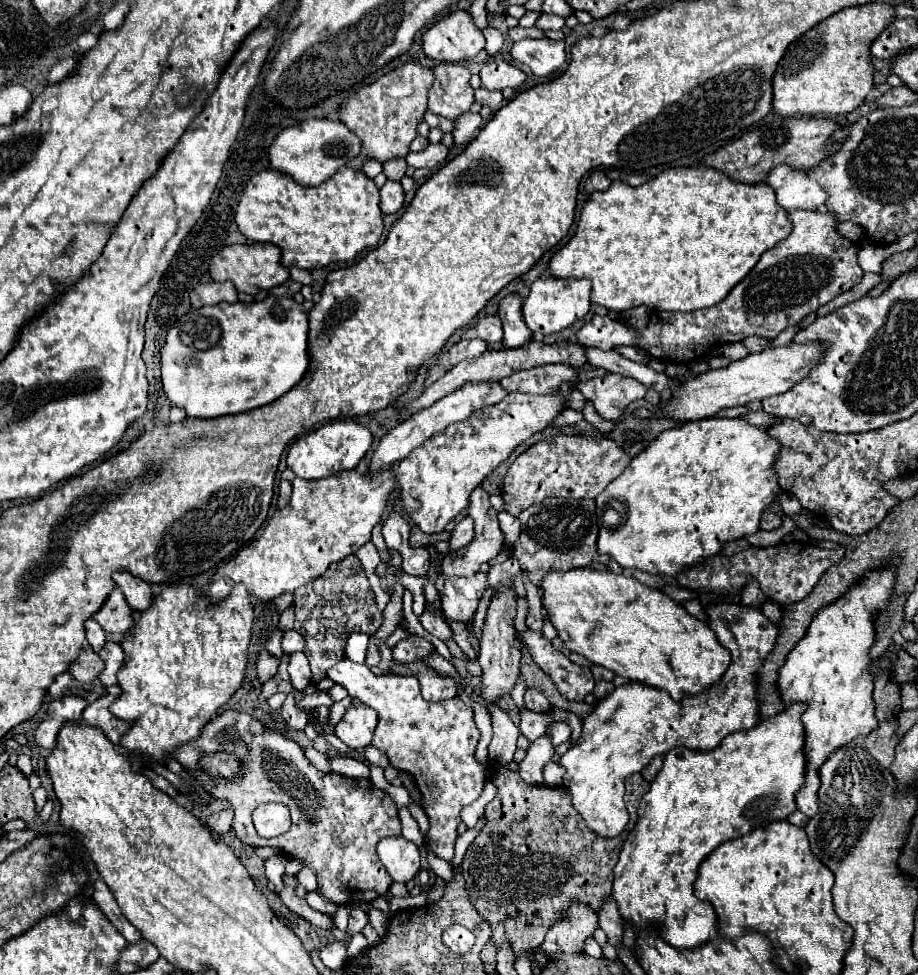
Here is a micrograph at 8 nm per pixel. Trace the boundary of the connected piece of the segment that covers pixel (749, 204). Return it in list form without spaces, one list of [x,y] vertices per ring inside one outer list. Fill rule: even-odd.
[[[702,164],[692,166],[672,167],[666,169],[666,172],[658,174],[656,178],[648,180],[646,184],[634,188],[628,186],[626,182],[612,182],[610,188],[604,192],[592,192],[588,202],[582,208],[578,226],[574,236],[570,238],[570,242],[566,246],[562,246],[548,262],[548,272],[552,278],[586,278],[592,282],[592,294],[590,294],[590,302],[604,306],[606,310],[614,310],[614,312],[624,312],[636,306],[648,306],[648,308],[658,308],[658,310],[666,310],[666,312],[694,312],[694,310],[702,310],[702,308],[710,308],[714,304],[718,304],[718,300],[726,298],[728,292],[734,288],[734,284],[738,284],[750,270],[752,266],[760,260],[760,254],[768,248],[772,248],[776,242],[780,242],[782,238],[786,238],[790,234],[790,222],[788,222],[788,212],[784,208],[780,208],[776,204],[776,196],[774,190],[768,188],[766,184],[738,184],[738,182],[730,182],[730,178],[726,178],[722,172],[706,168]]]

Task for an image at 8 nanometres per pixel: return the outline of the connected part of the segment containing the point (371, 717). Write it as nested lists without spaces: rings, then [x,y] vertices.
[[[354,700],[352,706],[342,716],[340,724],[336,726],[336,736],[352,750],[366,748],[372,742],[376,724],[378,724],[378,714],[360,700]]]

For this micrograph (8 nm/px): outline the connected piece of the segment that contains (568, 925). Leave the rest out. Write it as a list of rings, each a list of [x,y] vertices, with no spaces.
[[[574,904],[570,908],[570,916],[562,922],[556,922],[548,930],[540,948],[550,958],[554,958],[558,952],[566,954],[584,952],[584,944],[596,932],[596,928],[598,928],[598,916],[588,906]]]

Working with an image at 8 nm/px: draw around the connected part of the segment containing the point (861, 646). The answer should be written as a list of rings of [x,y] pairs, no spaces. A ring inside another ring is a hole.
[[[890,568],[870,572],[866,580],[816,614],[806,636],[780,668],[780,700],[786,706],[794,702],[808,706],[802,714],[806,730],[806,784],[796,794],[796,806],[808,818],[818,812],[818,768],[830,758],[830,752],[836,752],[858,736],[868,736],[878,726],[872,700],[874,684],[868,672],[870,660],[866,660],[866,652],[874,644],[874,616],[878,610],[886,608],[892,584],[894,572]]]

